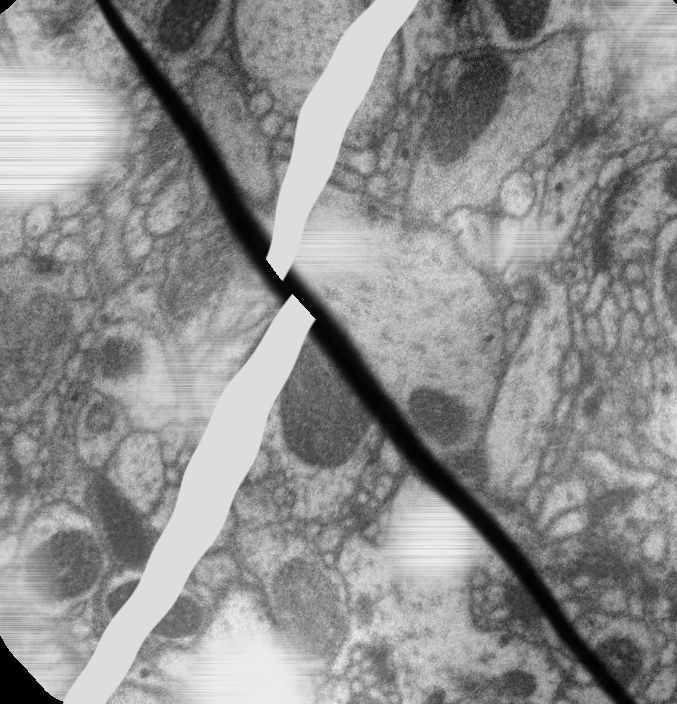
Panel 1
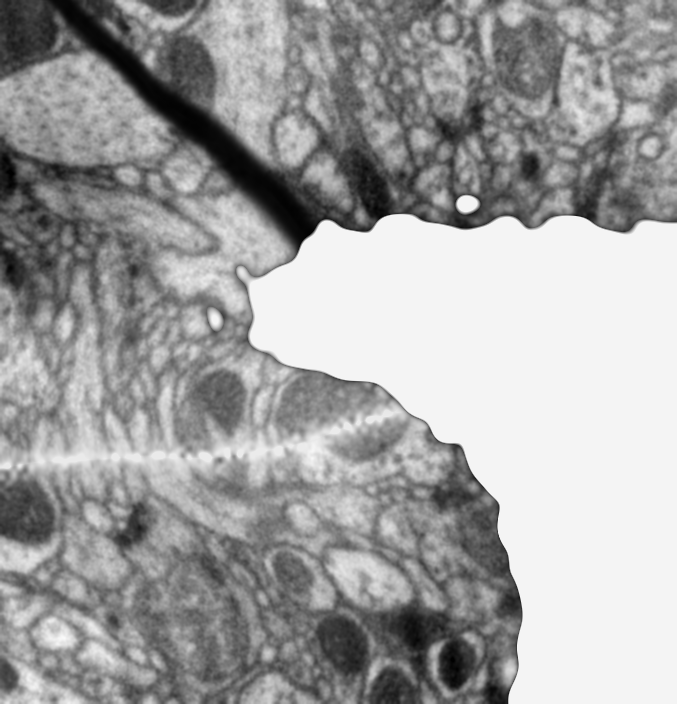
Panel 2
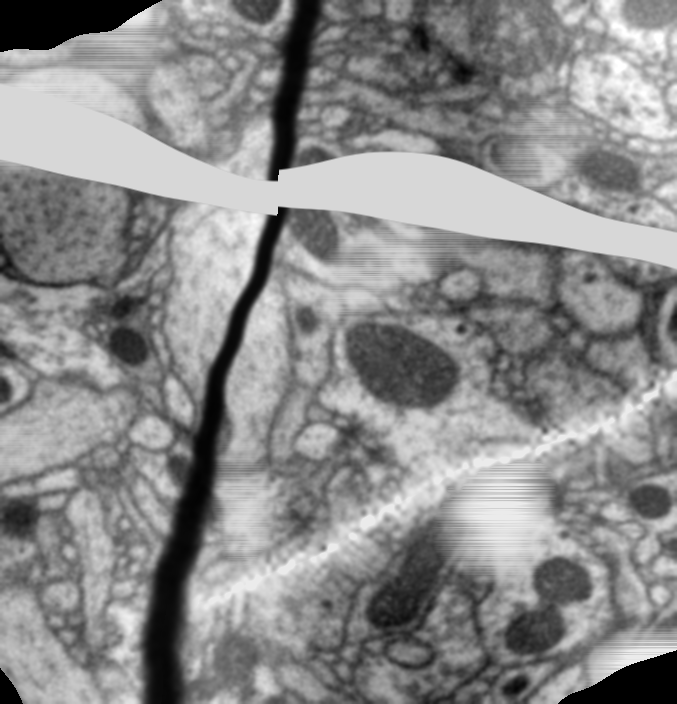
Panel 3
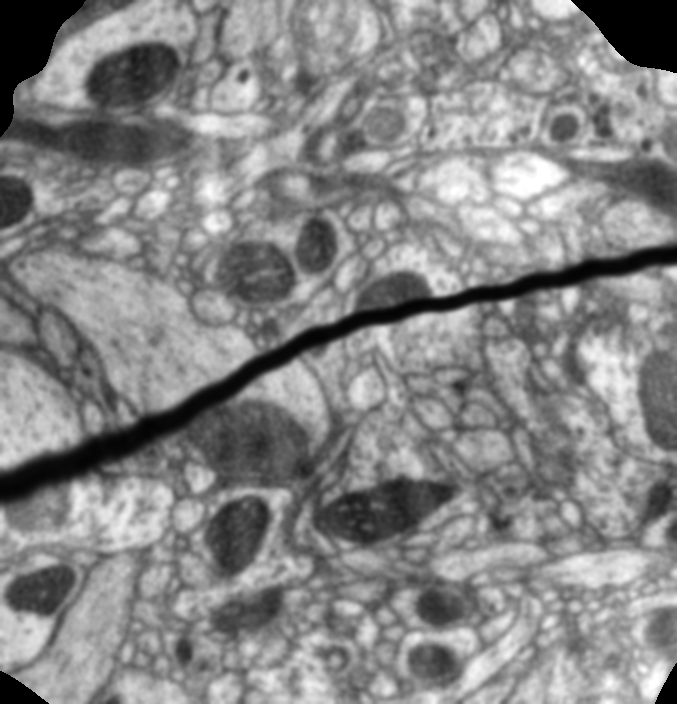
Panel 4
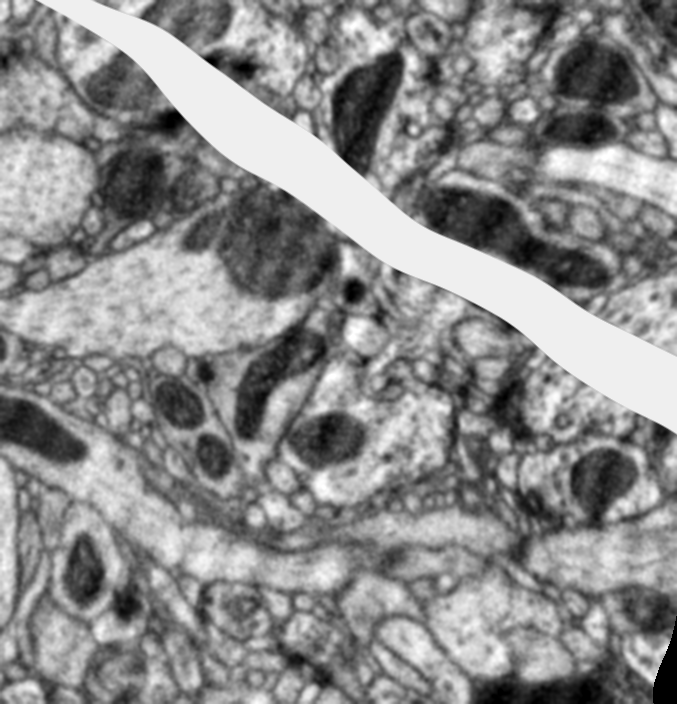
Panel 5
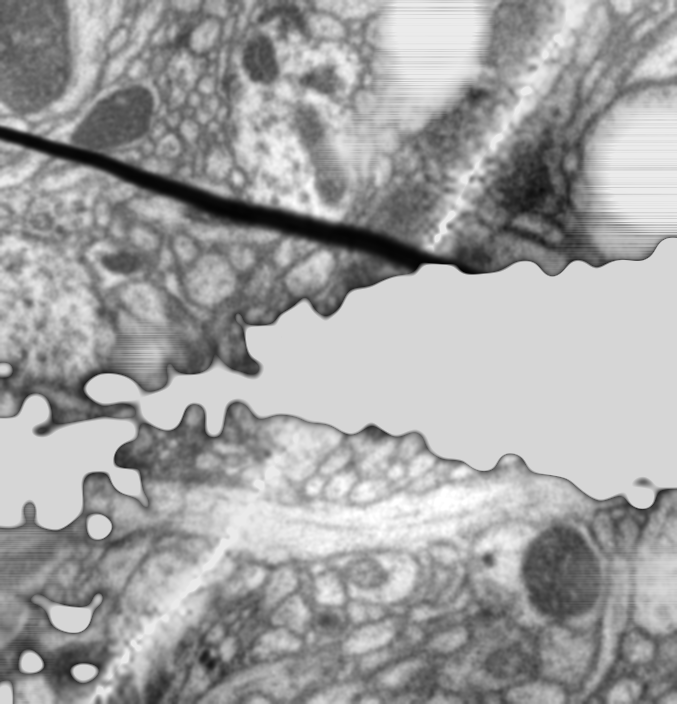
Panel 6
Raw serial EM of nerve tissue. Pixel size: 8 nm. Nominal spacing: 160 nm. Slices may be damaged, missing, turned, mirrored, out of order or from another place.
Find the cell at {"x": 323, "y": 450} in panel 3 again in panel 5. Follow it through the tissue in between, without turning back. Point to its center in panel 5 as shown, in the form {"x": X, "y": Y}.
{"x": 364, "y": 336}

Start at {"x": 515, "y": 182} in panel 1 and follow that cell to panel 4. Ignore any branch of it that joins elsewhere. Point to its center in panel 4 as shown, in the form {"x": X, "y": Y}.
{"x": 188, "y": 513}

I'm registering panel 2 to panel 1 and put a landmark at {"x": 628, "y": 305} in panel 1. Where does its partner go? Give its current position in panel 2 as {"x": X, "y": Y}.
{"x": 486, "y": 120}

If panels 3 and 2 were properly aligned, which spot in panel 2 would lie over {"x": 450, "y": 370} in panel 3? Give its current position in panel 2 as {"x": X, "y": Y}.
{"x": 375, "y": 440}

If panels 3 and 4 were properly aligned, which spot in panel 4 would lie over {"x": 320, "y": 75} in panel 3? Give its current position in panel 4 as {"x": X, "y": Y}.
{"x": 185, "y": 195}

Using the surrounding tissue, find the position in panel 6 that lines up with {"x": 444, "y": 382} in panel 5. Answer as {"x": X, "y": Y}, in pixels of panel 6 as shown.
{"x": 236, "y": 350}

